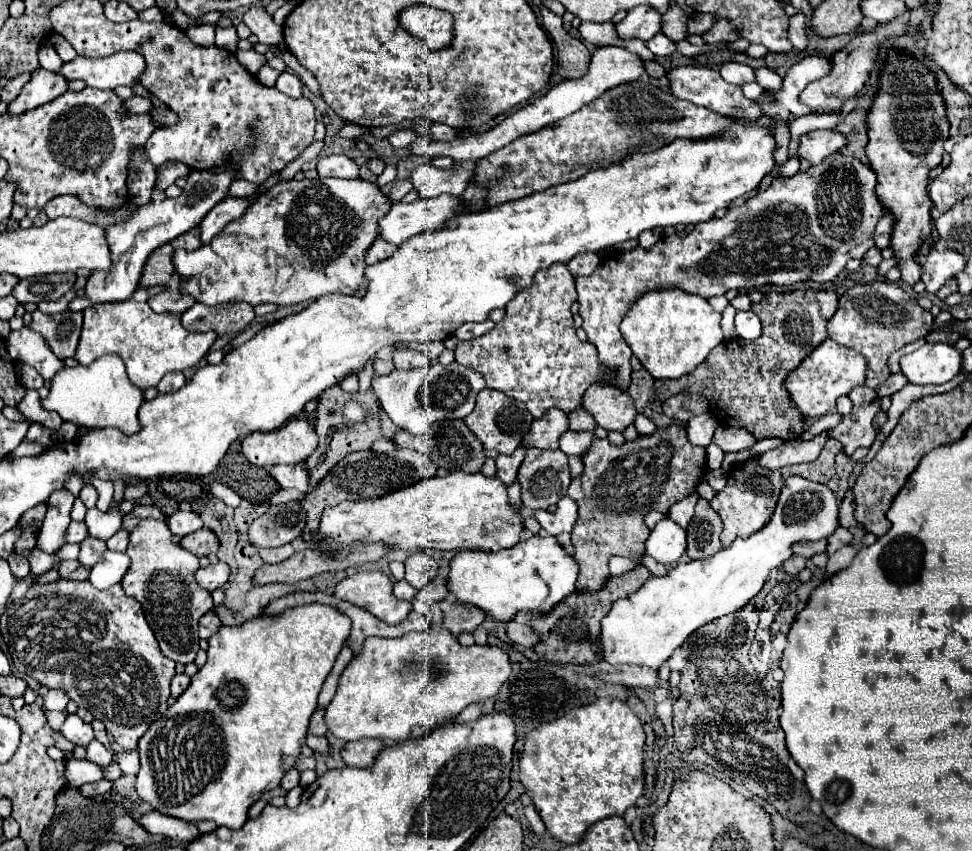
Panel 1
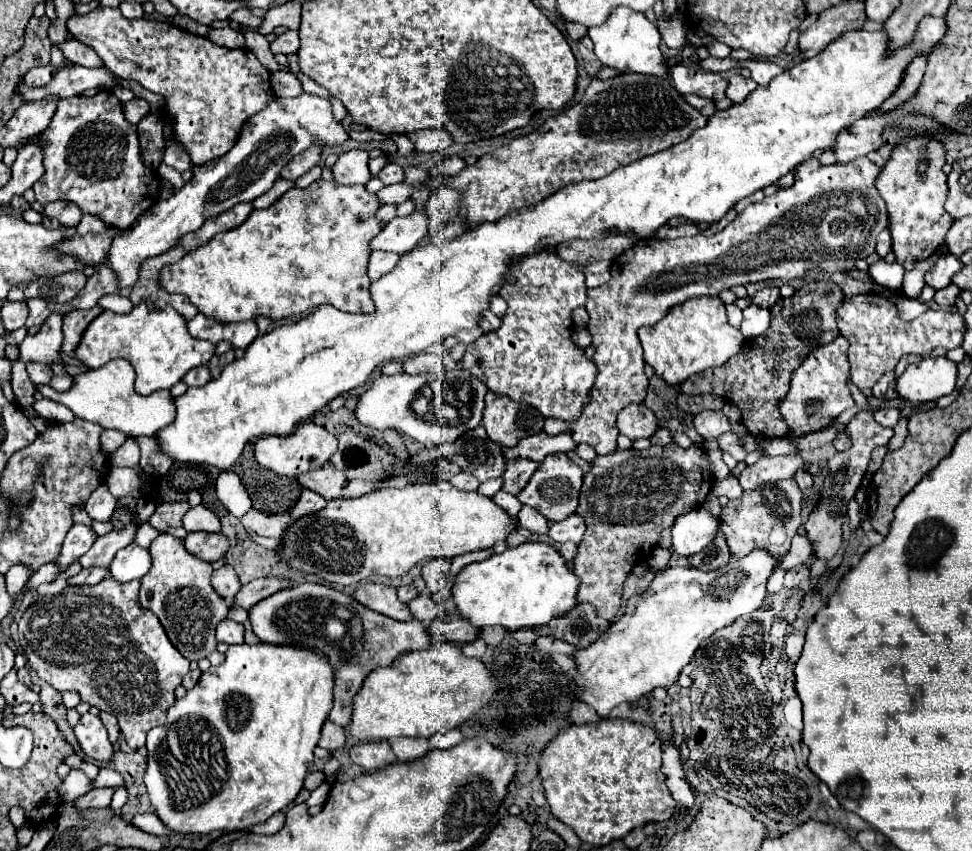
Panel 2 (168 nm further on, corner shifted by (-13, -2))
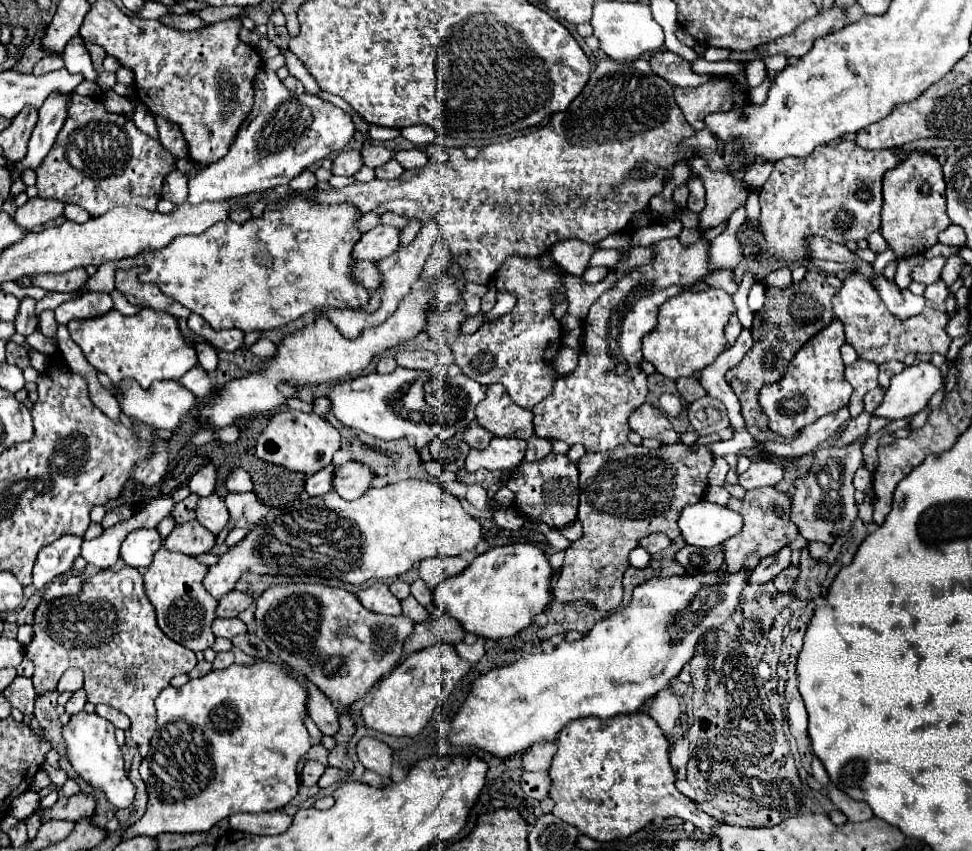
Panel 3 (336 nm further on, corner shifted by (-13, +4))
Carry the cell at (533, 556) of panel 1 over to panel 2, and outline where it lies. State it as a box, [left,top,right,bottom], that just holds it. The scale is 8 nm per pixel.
[453,542,581,630]

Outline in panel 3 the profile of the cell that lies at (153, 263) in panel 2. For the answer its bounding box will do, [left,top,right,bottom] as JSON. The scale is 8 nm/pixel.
[115,266,191,318]

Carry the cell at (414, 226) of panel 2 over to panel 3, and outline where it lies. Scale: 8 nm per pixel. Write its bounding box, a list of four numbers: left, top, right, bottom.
[351,226,399,262]

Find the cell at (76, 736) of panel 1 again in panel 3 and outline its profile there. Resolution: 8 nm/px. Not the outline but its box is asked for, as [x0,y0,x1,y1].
[63,712,135,808]

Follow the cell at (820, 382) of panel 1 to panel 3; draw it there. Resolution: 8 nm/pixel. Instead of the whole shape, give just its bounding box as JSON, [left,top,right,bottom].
[759,318,853,436]

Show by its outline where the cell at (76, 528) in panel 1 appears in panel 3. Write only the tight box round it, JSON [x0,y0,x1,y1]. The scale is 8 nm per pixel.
[33,536,83,590]

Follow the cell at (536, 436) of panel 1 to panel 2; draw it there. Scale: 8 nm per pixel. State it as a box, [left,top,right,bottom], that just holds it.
[503,432,577,462]

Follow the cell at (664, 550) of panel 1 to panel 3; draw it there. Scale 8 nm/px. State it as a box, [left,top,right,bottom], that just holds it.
[679,500,743,548]

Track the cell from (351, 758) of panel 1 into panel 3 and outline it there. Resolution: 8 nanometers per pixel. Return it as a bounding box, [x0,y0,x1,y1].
[357,736,391,776]

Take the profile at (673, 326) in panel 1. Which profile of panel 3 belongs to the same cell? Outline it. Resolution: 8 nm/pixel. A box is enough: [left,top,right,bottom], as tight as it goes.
[643,290,735,380]

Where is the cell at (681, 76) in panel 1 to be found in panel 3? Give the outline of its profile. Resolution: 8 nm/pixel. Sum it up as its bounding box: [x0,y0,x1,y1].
[649,50,709,88]

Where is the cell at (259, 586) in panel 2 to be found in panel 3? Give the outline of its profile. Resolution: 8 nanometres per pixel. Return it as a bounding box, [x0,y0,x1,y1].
[215,590,253,618]

